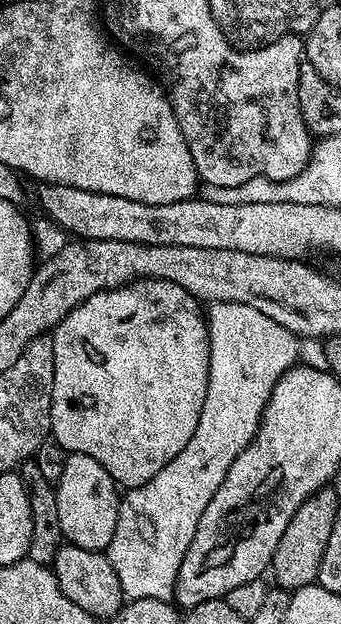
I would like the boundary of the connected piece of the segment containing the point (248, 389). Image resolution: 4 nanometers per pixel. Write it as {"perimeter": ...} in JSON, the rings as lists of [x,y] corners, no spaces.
{"perimeter":[[[212,302],[206,307],[205,321],[209,340],[209,380],[205,404],[201,404],[201,420],[197,420],[197,432],[193,432],[189,444],[185,444],[185,448],[181,448],[181,452],[177,452],[177,456],[169,460],[157,476],[153,476],[153,480],[128,489],[122,495],[117,528],[113,532],[113,540],[109,540],[107,545],[113,572],[117,572],[123,597],[127,600],[148,598],[171,602],[174,599],[181,560],[185,560],[185,552],[197,532],[197,524],[205,508],[209,508],[209,500],[213,500],[213,492],[221,488],[221,480],[225,480],[229,464],[233,464],[233,460],[237,460],[237,456],[241,456],[245,447],[255,439],[277,380],[281,380],[283,373],[300,361],[300,339],[281,328],[277,320],[269,320],[265,312],[249,308],[249,304]]]}

